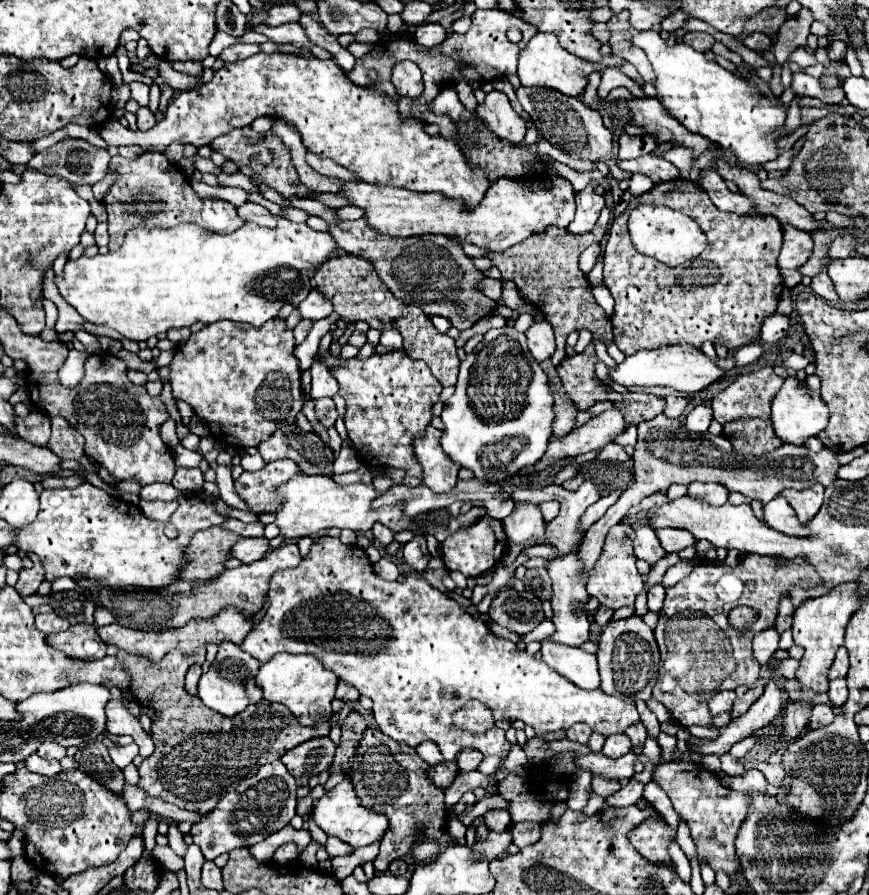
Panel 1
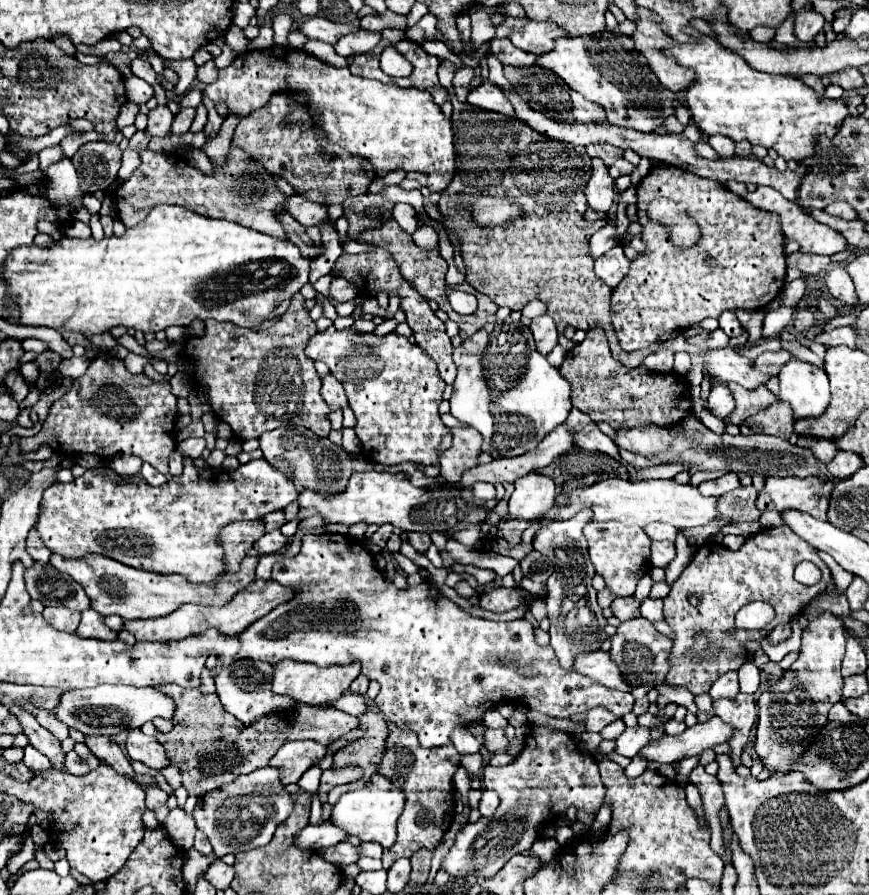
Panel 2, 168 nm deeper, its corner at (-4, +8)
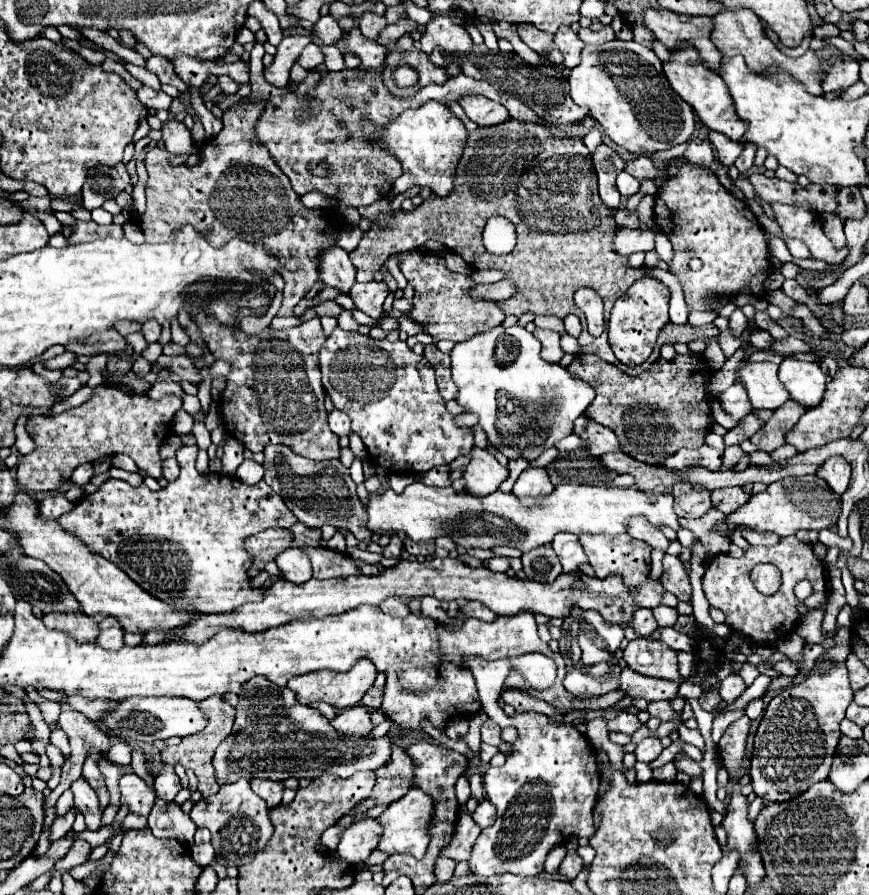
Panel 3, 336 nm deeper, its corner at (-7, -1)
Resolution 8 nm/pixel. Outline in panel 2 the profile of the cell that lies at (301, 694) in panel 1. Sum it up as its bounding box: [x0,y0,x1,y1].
[272,660,360,706]

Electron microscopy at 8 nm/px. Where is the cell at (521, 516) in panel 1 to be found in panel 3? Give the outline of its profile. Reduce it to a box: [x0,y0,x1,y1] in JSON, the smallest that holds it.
[513,467,553,497]

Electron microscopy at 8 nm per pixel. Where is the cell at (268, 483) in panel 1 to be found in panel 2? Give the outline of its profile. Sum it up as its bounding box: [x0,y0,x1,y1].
[34,458,298,582]

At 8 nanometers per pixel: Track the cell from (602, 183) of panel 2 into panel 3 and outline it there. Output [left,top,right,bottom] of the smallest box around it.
[591,145,625,209]

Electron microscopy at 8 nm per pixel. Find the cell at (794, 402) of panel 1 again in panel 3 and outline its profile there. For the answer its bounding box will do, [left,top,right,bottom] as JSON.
[779,357,825,407]

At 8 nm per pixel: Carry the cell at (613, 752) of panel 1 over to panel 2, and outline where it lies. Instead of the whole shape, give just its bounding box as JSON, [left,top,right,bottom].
[616,726,650,758]

